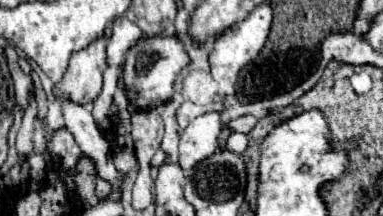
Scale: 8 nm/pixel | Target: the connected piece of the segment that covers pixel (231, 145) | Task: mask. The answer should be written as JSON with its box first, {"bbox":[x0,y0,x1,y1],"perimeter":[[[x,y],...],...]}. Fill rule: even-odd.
{"bbox":[226,133,248,153],"perimeter":[[[232,133],[226,147],[228,147],[230,151],[234,151],[234,153],[244,153],[246,145],[248,145],[248,137],[246,137],[244,133]]]}

